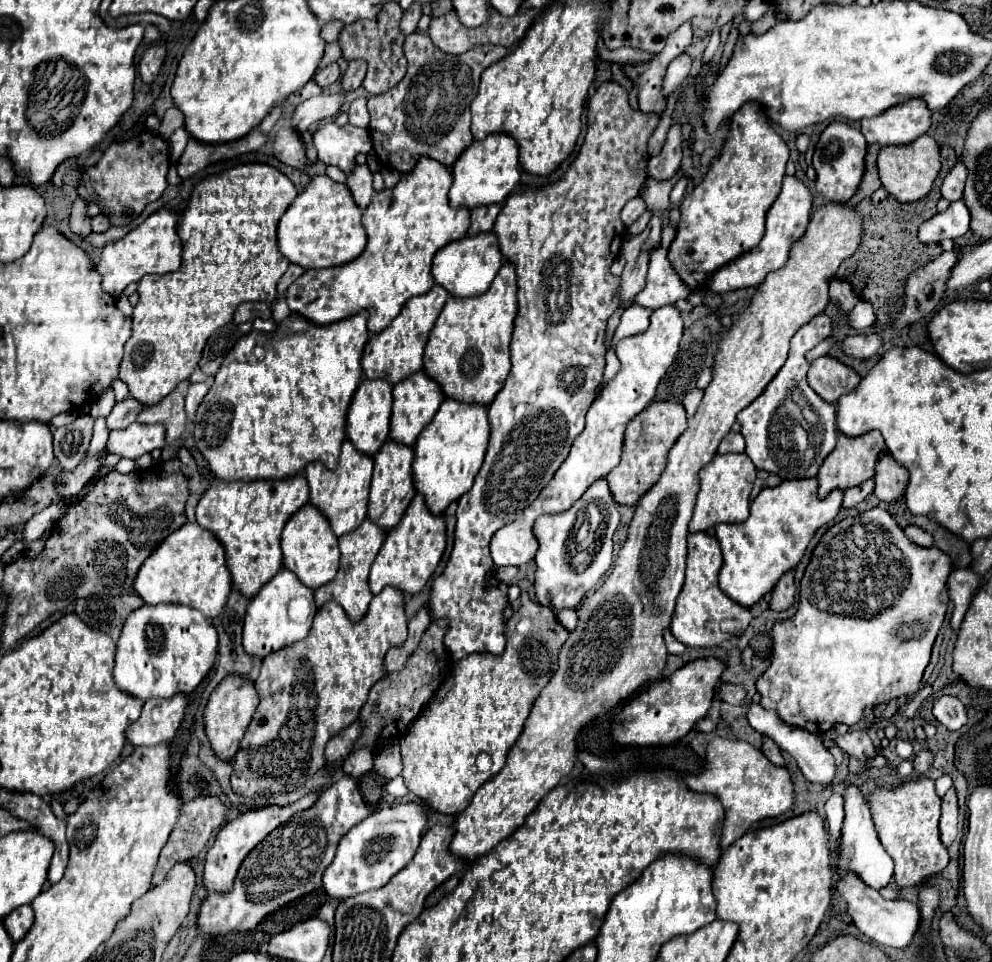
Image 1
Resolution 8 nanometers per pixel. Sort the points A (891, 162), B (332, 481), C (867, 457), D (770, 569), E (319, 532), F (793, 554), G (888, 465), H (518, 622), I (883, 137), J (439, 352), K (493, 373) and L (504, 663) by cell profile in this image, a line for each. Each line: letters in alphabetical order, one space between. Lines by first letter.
A
B
C
D F
E
G
H L
I
J K

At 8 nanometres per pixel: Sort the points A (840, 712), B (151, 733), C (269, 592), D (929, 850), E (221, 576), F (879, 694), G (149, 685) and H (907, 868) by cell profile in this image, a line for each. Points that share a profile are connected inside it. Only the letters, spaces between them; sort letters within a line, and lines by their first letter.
A F
B
C
D H
E
G

